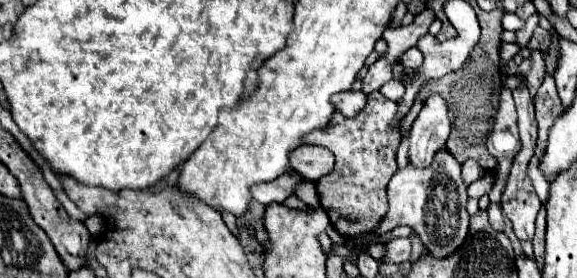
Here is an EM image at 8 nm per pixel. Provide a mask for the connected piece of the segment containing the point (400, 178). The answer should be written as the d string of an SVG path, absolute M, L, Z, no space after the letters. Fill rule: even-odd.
M439 150L427 168L407 166L397 170L387 184L389 210L375 232L385 234L395 226L409 226L421 238L423 246L433 258L447 258L459 250L469 232L469 218L465 210L467 188L463 186L463 180L459 186L457 178L453 176L461 176L461 164L447 150Z

